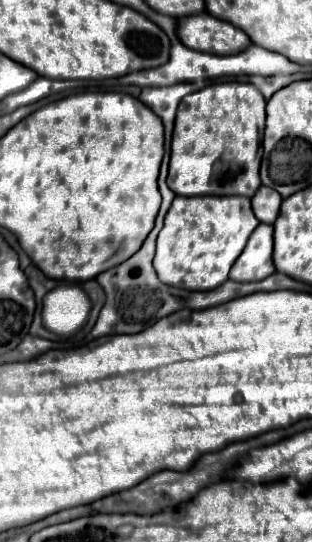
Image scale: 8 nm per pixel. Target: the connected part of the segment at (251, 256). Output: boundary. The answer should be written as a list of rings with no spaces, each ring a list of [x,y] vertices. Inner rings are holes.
[[[260,223],[230,271],[234,281],[262,281],[276,271],[272,261],[272,225]]]

